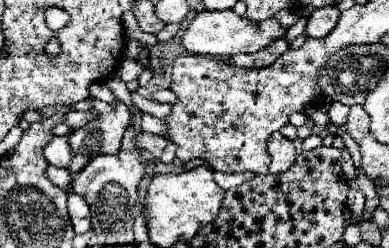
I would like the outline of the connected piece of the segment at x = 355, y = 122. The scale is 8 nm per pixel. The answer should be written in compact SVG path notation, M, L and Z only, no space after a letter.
M351 105L347 127L349 127L349 133L351 133L351 137L355 141L363 139L367 135L367 129L369 129L369 117L367 117L367 113L357 113L357 105Z

